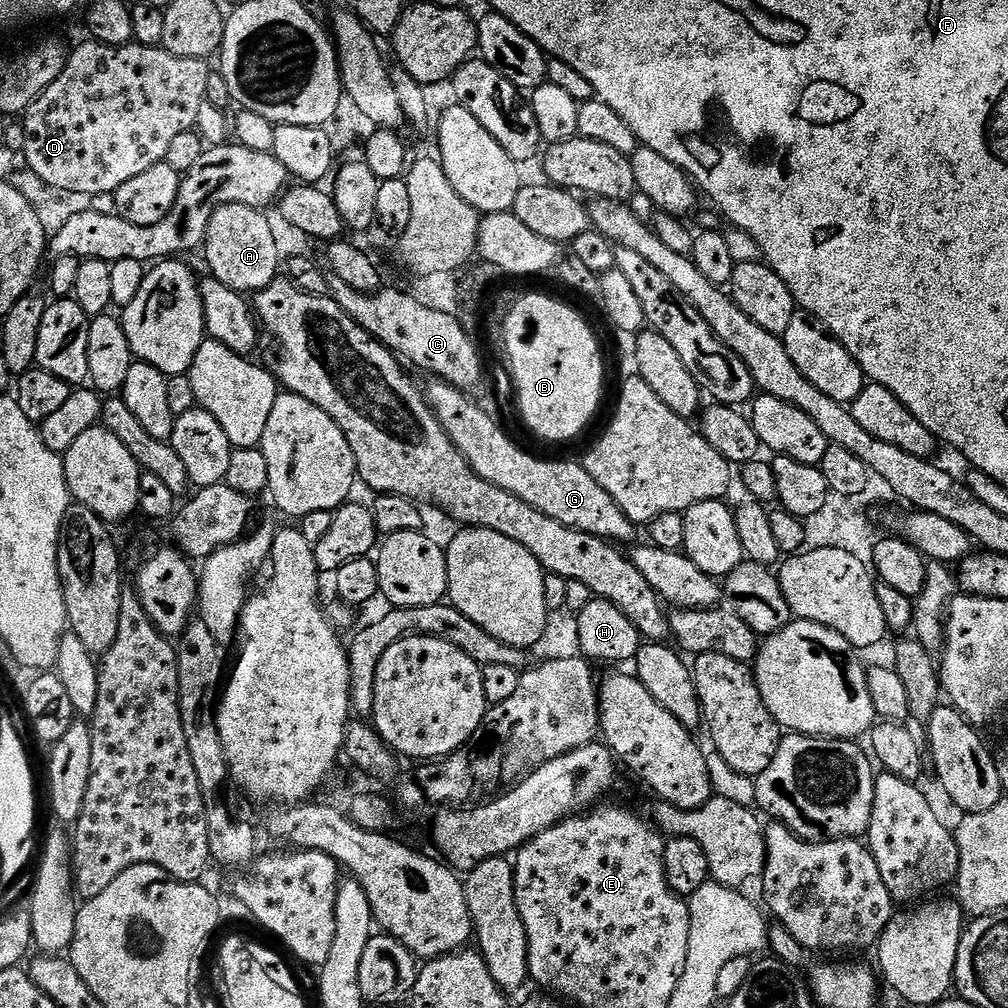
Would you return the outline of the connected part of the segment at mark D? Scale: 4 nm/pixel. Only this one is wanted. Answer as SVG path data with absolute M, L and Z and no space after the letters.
M88 38L85 44L69 51L62 74L23 113L26 142L22 159L28 163L27 171L38 174L57 193L111 197L130 178L165 163L173 139L196 128L198 112L206 101L209 71L208 60L175 56L162 46L133 42L112 48Z

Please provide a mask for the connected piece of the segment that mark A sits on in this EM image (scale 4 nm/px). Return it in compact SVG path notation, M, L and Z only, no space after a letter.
M224 204L214 210L202 245L203 252L211 276L241 294L255 294L270 286L278 278L276 271L282 268L267 215L259 208L241 204Z

